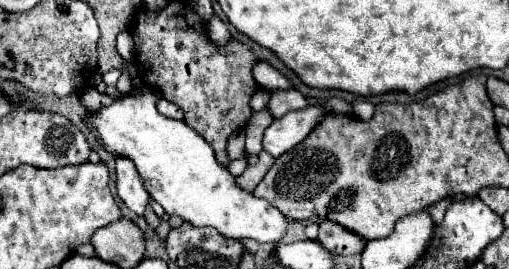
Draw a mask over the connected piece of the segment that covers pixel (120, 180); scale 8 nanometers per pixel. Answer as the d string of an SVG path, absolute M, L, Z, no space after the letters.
M117 158L117 194L123 200L123 204L133 210L137 216L143 216L147 204L149 204L149 194L143 188L141 176L137 174L137 170L133 168L131 160L125 158Z

